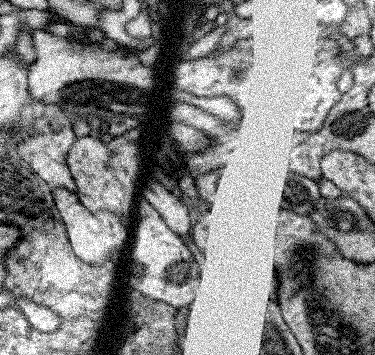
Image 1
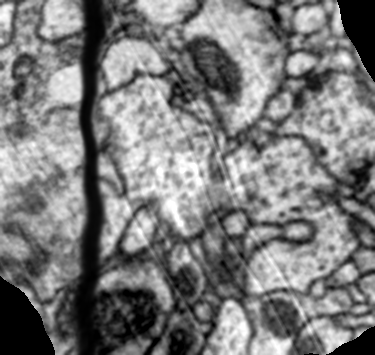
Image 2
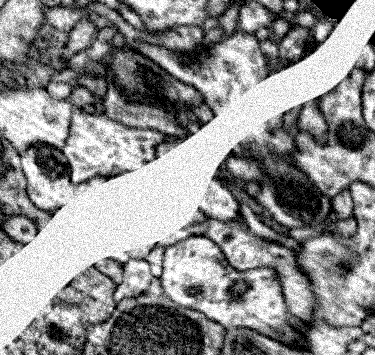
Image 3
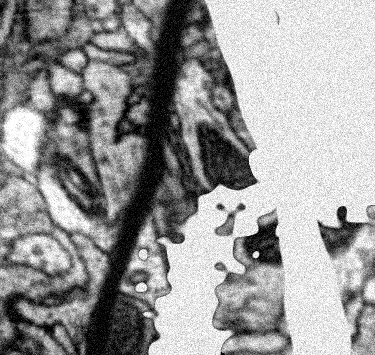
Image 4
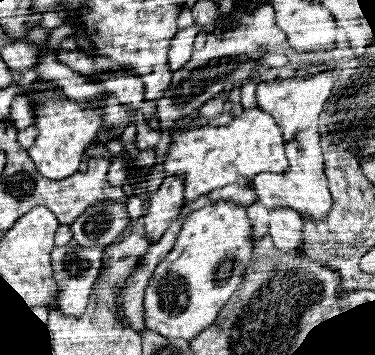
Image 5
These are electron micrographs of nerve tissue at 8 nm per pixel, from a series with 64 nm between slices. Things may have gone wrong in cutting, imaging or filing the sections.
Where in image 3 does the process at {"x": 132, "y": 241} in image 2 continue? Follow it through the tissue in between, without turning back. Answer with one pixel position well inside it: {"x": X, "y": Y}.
{"x": 216, "y": 200}

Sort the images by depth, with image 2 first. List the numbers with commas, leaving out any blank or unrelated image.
2, 1, 5, 3, 4

